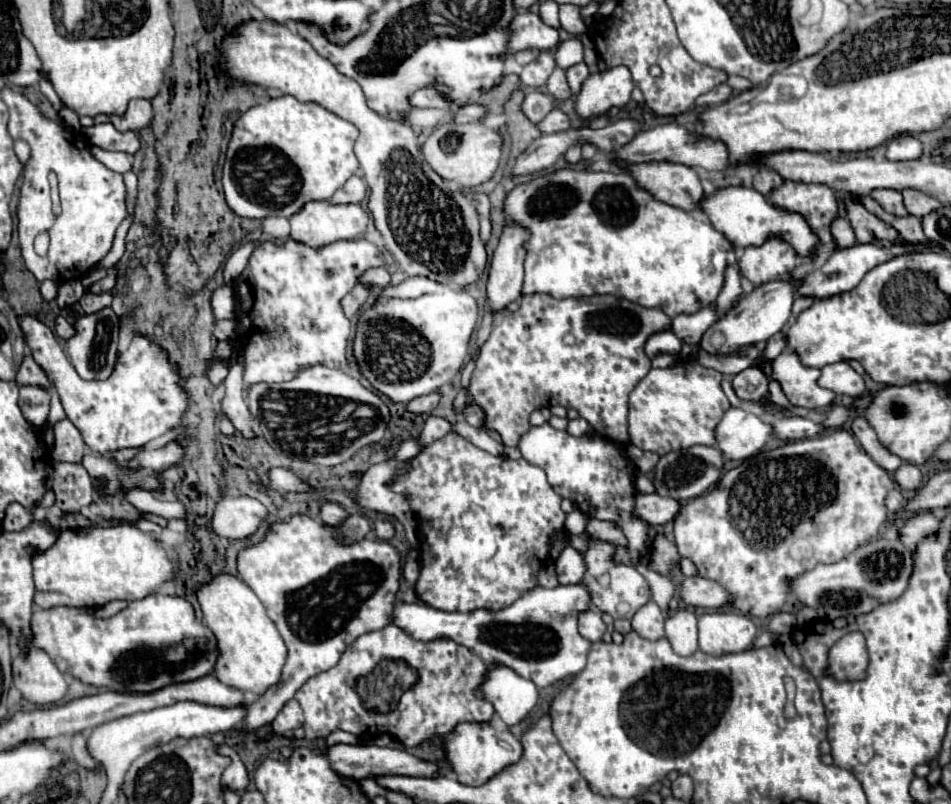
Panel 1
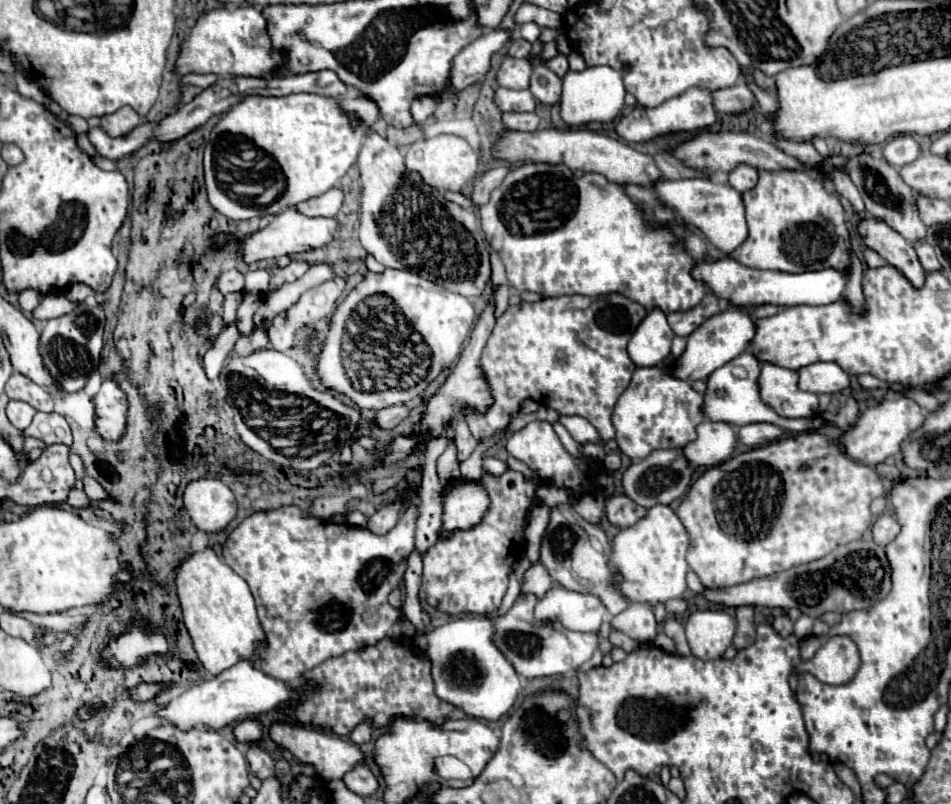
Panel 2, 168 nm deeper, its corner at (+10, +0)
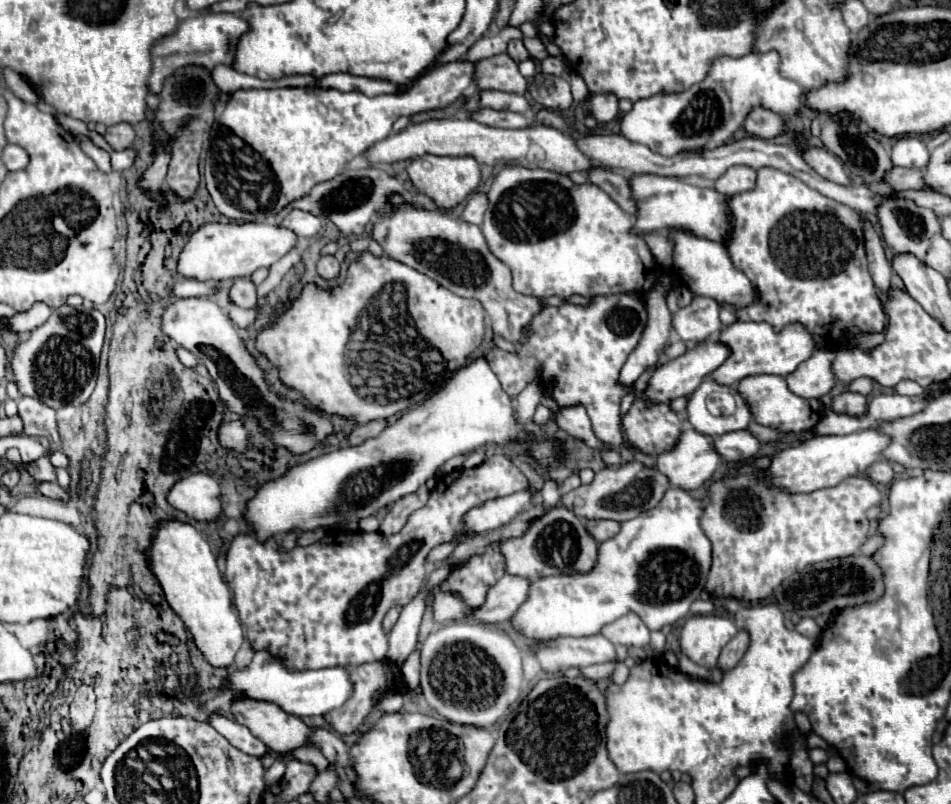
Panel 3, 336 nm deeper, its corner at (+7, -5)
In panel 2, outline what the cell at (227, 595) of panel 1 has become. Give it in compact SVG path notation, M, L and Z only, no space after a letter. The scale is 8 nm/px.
M213 549L189 555L177 569L175 585L183 609L183 621L193 639L197 657L213 677L241 659L253 663L259 657L257 645L265 643L265 631L255 613L251 591L247 583L213 553Z

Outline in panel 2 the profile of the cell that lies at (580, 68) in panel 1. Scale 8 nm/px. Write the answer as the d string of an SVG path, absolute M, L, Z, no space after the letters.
M557 55L553 57L551 61L547 61L547 67L557 75L557 77L565 77L565 73L569 71L569 63L567 63L567 57L565 55Z

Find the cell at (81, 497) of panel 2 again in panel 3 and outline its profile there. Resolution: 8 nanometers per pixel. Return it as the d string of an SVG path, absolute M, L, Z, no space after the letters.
M36 482L36 490L42 494L42 496L48 496L48 498L60 498L60 500L68 500L68 492L58 486L56 482Z

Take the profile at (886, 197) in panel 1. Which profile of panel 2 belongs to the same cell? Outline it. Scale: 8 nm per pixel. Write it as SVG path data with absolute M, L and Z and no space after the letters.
M865 153L857 155L857 157L851 157L847 163L849 163L849 167L847 167L849 177L857 185L859 193L861 193L861 197L865 201L867 213L871 217L883 219L891 229L901 233L907 241L925 239L927 227L917 217L917 205L915 205L913 189L903 183L903 179L901 179L901 175L899 175L899 171L895 167L891 167L883 159L873 159L873 157L865 155Z

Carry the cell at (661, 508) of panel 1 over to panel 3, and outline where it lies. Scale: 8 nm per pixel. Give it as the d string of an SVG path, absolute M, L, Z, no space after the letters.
M590 520L586 522L586 530L596 542L604 542L620 530L620 524L614 520Z

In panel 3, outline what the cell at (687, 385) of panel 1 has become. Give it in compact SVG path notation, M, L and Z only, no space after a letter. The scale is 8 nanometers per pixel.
M647 371L636 380L636 400L630 412L624 416L622 424L634 446L646 454L660 454L676 444L680 436L680 420L668 404L648 406L642 402L640 396L650 377L651 374Z

